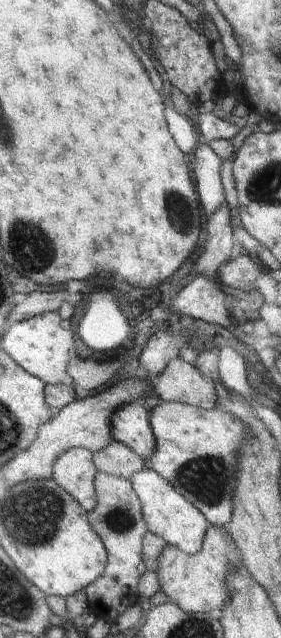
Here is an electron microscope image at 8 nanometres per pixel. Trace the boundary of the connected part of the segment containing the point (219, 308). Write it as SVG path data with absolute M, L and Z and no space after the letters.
M199 276L187 286L185 286L173 300L173 313L183 315L183 317L193 317L201 321L209 321L209 323L217 323L223 327L228 327L228 313L229 307L225 302L225 294L222 290L222 285L216 279Z

